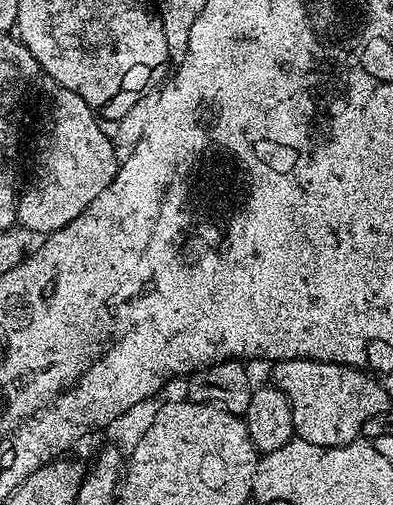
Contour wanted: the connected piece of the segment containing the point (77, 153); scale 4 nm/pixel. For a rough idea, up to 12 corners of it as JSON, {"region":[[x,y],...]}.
{"region":[[74,91],[52,97],[48,142],[18,221],[47,235],[116,178],[113,138]]}

